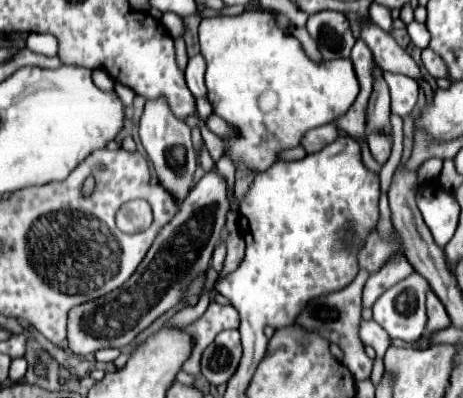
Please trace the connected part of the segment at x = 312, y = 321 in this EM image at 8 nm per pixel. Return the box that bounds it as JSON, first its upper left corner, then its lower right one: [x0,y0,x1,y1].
[296,269,372,381]

